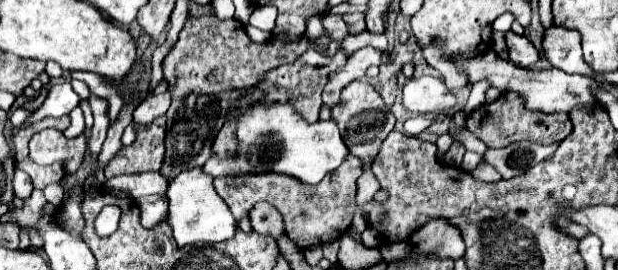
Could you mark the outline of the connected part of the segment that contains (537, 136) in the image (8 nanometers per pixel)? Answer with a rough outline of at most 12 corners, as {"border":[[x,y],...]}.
{"border":[[504,93],[466,119],[488,147],[528,139],[558,143],[572,133],[568,113],[526,109]]}

